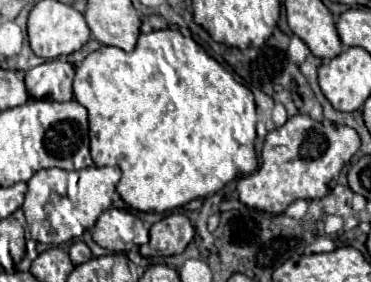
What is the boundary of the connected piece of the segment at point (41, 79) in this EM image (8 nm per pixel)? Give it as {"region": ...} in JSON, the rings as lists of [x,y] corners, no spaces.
{"region":[[[50,60],[26,72],[26,88],[34,98],[50,98],[56,102],[72,100],[74,66],[66,60]]]}

